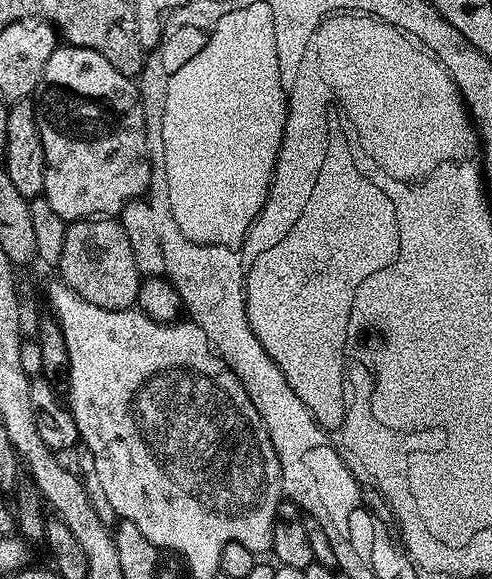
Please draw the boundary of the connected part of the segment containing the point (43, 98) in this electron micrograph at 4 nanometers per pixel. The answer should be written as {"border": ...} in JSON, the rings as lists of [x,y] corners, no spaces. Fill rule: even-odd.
{"border":[[[73,46],[55,48],[52,58],[48,58],[48,62],[44,66],[44,74],[38,82],[36,111],[38,113],[40,138],[44,146],[44,158],[46,159],[44,195],[48,206],[52,206],[52,210],[56,210],[56,214],[60,214],[62,220],[73,222],[95,218],[114,218],[121,213],[122,207],[128,202],[147,195],[150,180],[150,148],[146,138],[145,112],[142,109],[142,99],[139,96],[139,85],[131,77],[120,74],[120,70],[116,70],[116,66],[112,66],[112,62],[108,62],[108,58],[104,58],[96,50],[88,50],[87,48]]]}

